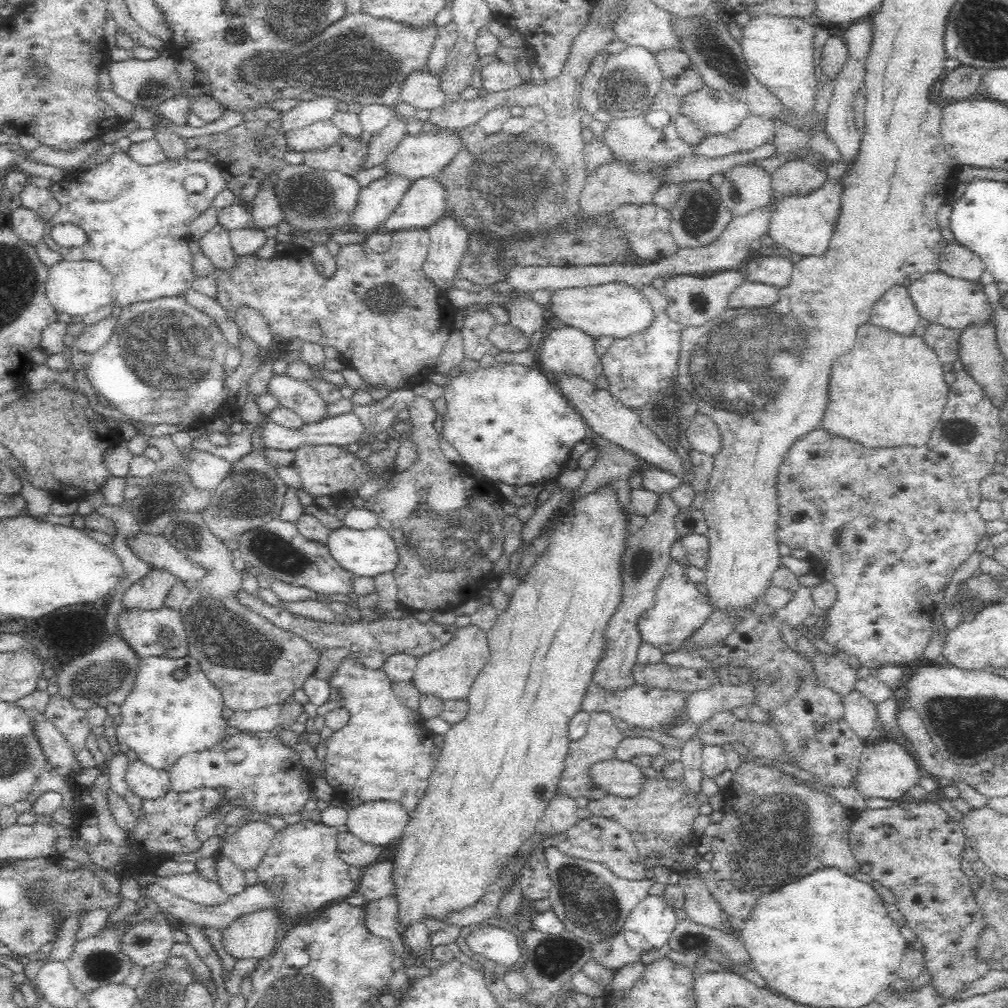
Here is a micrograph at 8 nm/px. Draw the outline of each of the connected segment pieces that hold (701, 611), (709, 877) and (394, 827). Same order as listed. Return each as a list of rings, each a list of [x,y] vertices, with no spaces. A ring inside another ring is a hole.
[[[673,560],[657,590],[656,606],[640,621],[643,642],[653,644],[663,653],[684,650],[691,636],[701,629],[715,608],[709,595],[703,595],[698,586],[689,581],[684,566]]]
[[[744,762],[735,771],[732,782],[726,789],[726,807],[723,819],[719,822],[719,831],[716,838],[724,842],[728,848],[728,866],[716,866],[711,862],[711,869],[704,874],[705,883],[718,901],[722,911],[744,922],[749,919],[750,913],[762,895],[774,892],[796,880],[822,870],[822,868],[838,868],[840,872],[853,877],[861,872],[860,863],[856,861],[850,845],[838,846],[838,842],[846,836],[849,838],[851,829],[849,809],[828,793],[816,792],[815,787],[808,786],[790,775],[783,774],[768,766],[756,765],[754,762]]]
[[[385,800],[360,802],[346,814],[348,831],[358,840],[379,847],[401,837],[411,819],[400,804]]]

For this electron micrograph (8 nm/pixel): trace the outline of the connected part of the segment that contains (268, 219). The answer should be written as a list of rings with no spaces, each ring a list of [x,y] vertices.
[[[270,180],[270,189],[268,189],[268,185],[262,187],[262,190],[258,193],[258,196],[251,202],[250,208],[250,221],[252,221],[252,229],[256,230],[268,230],[268,228],[272,228],[272,226],[277,226],[280,222],[283,222],[282,211],[280,210],[280,205],[278,205],[278,199],[276,199],[274,192],[271,190],[271,182]]]

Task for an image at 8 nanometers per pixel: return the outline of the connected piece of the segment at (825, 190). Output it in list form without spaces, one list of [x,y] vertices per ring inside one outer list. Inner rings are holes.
[[[828,181],[822,188],[803,197],[786,197],[779,200],[771,214],[769,231],[777,249],[788,249],[792,253],[807,256],[822,256],[828,249],[834,222],[840,210],[842,187],[839,181]]]

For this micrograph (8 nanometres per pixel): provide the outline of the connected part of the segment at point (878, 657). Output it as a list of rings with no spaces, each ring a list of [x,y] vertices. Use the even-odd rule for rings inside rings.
[[[962,366],[956,375],[955,381],[949,386],[950,392],[944,412],[936,422],[932,436],[926,444],[920,447],[914,445],[870,447],[818,425],[819,428],[802,436],[790,448],[780,464],[777,486],[780,491],[780,520],[777,530],[779,541],[794,550],[798,548],[807,550],[814,573],[836,586],[838,594],[834,606],[829,609],[830,628],[825,634],[825,641],[844,656],[857,656],[862,667],[877,669],[885,665],[905,666],[922,657],[931,639],[930,616],[926,612],[932,610],[932,596],[951,582],[957,568],[975,552],[976,545],[987,533],[985,520],[979,516],[979,505],[983,500],[979,485],[988,474],[994,472],[997,465],[997,454],[1001,450],[1002,426],[998,417],[998,407],[993,404],[987,390],[972,376],[970,369]]]

